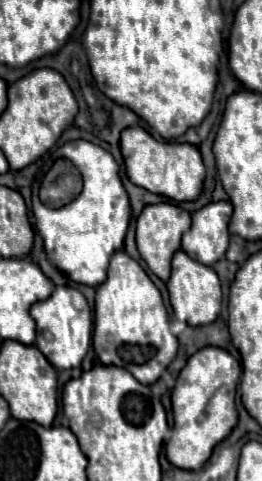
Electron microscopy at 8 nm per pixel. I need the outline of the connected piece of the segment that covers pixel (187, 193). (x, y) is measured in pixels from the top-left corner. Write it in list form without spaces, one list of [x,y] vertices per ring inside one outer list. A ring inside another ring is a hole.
[[[130,126],[122,132],[120,148],[122,148],[124,162],[126,162],[128,178],[130,178],[132,184],[146,188],[154,194],[168,196],[168,198],[178,200],[178,202],[198,198],[206,170],[204,170],[204,164],[202,164],[200,150],[196,146],[156,140],[144,128]]]

